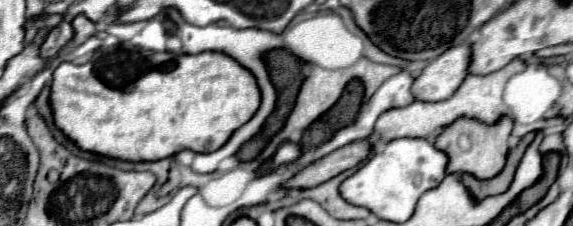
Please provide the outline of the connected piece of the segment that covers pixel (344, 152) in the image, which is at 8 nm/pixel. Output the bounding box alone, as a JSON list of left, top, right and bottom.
[284,139,370,189]

